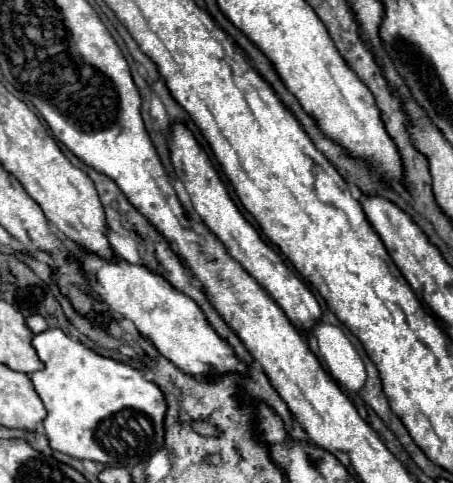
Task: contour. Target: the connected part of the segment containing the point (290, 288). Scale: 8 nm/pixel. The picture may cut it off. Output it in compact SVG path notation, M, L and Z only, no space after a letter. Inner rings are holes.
M174 124L170 130L172 130L172 136L170 136L170 158L172 158L176 174L182 178L182 182L184 182L188 194L190 194L190 200L192 200L192 206L194 206L198 218L224 244L226 252L268 292L268 296L272 296L272 300L276 300L276 304L284 310L284 314L294 324L294 328L304 332L304 334L312 332L312 324L316 324L316 320L320 320L320 316L322 316L322 310L320 310L314 294L284 264L280 254L276 254L260 238L260 234L254 230L254 226L242 216L242 212L232 202L230 194L226 192L226 186L220 180L218 172L210 164L208 154L196 142L194 134L184 124Z

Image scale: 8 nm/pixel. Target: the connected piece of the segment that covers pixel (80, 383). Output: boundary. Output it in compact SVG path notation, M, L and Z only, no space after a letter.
M46 328L44 332L32 338L32 348L44 364L44 370L30 374L36 394L44 402L46 418L42 422L50 448L78 460L94 460L102 464L116 466L134 466L148 460L164 444L164 412L166 402L160 388L144 380L140 370L130 368L128 364L98 356L90 348L66 336L60 328Z

